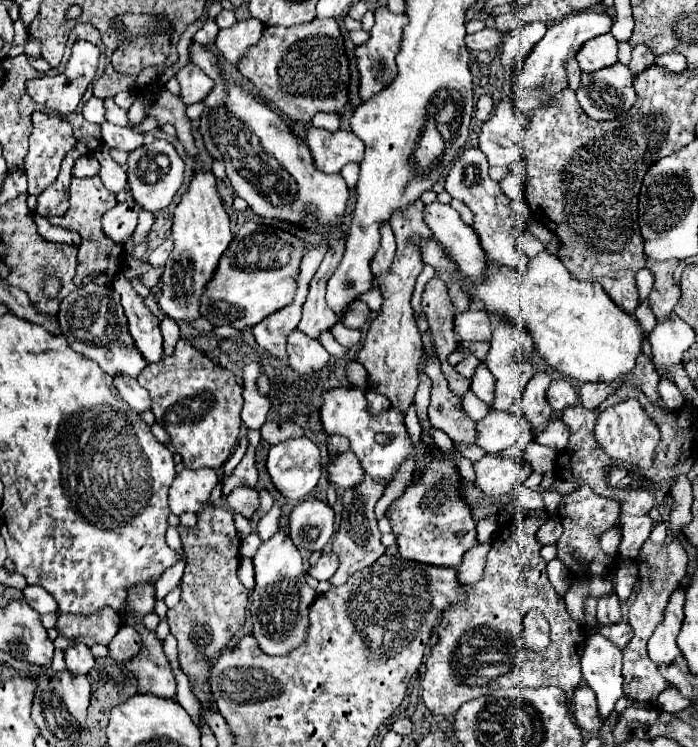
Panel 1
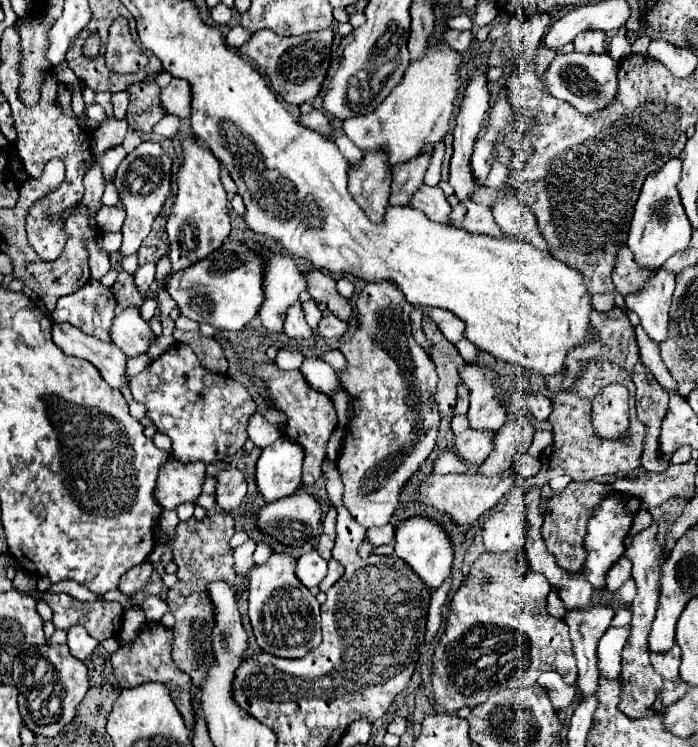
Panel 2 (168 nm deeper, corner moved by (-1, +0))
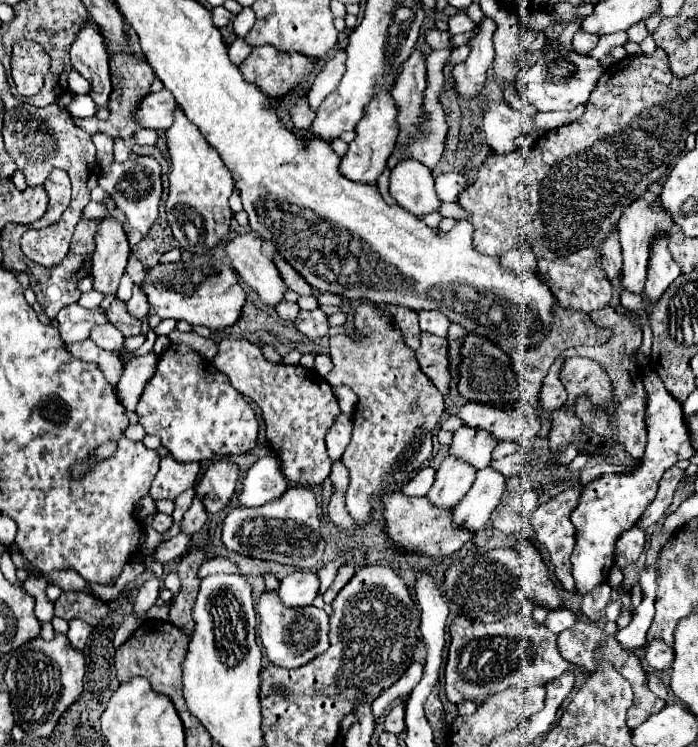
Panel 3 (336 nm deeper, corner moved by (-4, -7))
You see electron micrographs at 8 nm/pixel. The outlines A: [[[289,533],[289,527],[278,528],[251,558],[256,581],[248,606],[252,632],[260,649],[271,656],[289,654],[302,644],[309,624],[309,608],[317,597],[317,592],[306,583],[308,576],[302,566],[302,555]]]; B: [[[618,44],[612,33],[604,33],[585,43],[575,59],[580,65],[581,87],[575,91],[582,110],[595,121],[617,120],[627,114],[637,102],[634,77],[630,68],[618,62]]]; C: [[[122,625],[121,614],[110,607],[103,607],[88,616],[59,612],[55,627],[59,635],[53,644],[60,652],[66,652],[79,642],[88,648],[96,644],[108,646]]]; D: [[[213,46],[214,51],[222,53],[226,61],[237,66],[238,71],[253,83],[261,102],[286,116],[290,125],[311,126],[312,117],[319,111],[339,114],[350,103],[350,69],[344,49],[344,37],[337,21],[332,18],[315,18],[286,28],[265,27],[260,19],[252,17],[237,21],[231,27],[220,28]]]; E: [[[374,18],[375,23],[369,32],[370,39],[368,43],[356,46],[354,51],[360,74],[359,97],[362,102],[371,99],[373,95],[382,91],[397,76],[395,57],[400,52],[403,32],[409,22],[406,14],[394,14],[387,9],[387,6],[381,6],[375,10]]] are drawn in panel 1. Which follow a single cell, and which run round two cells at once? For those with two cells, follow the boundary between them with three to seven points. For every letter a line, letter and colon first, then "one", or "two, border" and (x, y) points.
A: one
B: two, border (617, 62), (602, 67), (599, 70), (582, 72)
C: one
D: two, border (265, 27), (259, 39), (238, 61), (238, 65)
E: one

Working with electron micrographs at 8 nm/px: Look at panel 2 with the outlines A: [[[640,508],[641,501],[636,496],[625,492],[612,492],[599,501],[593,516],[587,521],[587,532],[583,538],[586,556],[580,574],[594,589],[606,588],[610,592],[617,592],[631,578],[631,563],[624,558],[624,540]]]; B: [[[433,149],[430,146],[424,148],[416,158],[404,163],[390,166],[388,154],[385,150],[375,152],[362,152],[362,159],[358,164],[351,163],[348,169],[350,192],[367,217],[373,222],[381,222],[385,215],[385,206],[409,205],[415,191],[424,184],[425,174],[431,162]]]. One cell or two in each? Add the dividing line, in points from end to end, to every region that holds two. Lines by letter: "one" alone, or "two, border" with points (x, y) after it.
A: two, border (623, 556), (608, 569), (605, 575), (605, 587)
B: two, border (390, 166), (390, 185), (389, 203)

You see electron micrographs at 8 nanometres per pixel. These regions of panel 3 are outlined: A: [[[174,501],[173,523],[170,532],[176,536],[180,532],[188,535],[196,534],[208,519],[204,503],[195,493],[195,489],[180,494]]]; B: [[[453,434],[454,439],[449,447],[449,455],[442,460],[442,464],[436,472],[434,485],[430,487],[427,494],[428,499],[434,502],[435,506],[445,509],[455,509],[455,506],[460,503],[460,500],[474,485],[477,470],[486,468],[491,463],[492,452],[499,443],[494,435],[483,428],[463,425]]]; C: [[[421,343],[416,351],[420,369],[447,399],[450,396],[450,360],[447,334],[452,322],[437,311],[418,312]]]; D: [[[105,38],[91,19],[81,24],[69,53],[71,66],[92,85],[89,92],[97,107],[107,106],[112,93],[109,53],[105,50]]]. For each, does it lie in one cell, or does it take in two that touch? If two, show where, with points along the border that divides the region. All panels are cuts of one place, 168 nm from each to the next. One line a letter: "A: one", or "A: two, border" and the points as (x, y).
A: two, border (195, 493), (189, 508), (183, 514), (180, 523), (181, 531)
B: two, border (449, 455), (452, 454), (460, 457), (477, 469)
C: two, border (421, 333), (425, 331), (446, 338)
D: one

